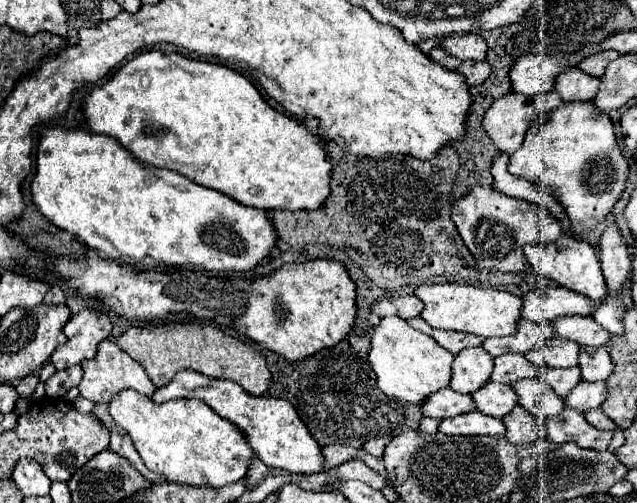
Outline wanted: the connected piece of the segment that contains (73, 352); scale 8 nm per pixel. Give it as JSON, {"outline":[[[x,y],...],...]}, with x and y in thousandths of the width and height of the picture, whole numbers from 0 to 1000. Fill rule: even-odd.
{"outline":[[[133,614],[121,626],[111,626],[99,650],[99,662],[108,678],[96,686],[96,694],[89,694],[80,710],[80,722],[89,734],[105,734],[127,722],[130,714],[146,714],[152,686],[174,662],[174,634],[162,622]]]}

